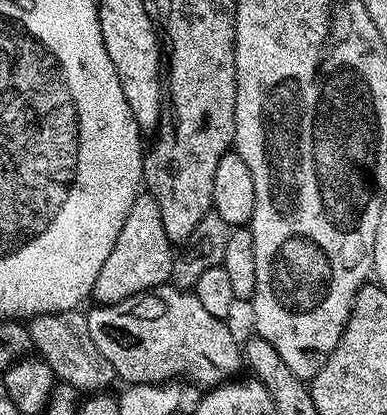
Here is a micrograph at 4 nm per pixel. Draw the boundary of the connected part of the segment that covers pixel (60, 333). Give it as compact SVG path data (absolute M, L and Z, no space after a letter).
M80 309L34 314L28 319L27 325L32 349L41 353L38 355L51 368L54 379L71 384L78 392L105 392L115 382L111 364L107 364L103 352L95 348L91 328L87 328L85 314Z

